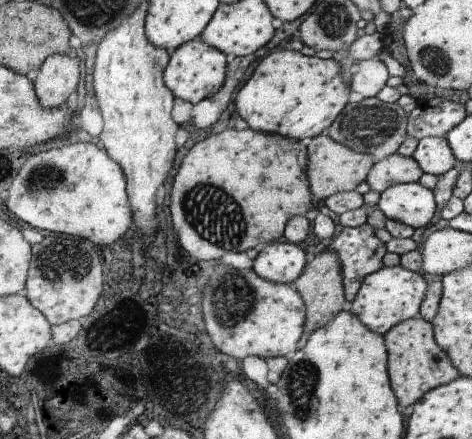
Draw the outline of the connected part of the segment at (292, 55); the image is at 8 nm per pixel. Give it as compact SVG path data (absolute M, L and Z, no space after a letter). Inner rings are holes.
M295 50L272 51L236 93L236 113L257 132L280 134L296 141L312 139L325 133L346 107L350 83L346 89L340 69L341 63L338 65L333 58L305 56Z

